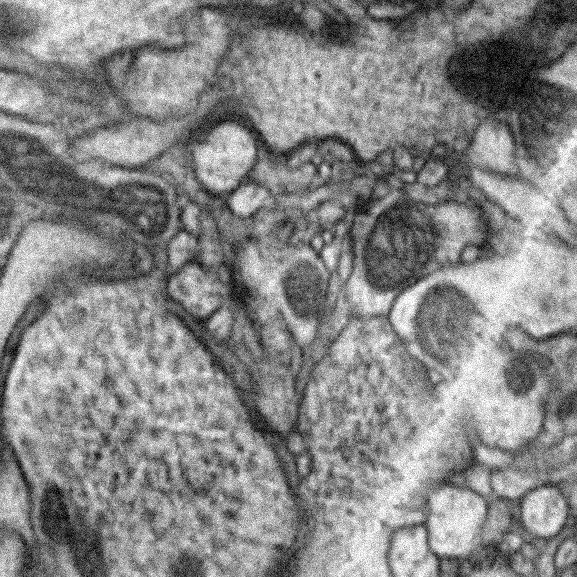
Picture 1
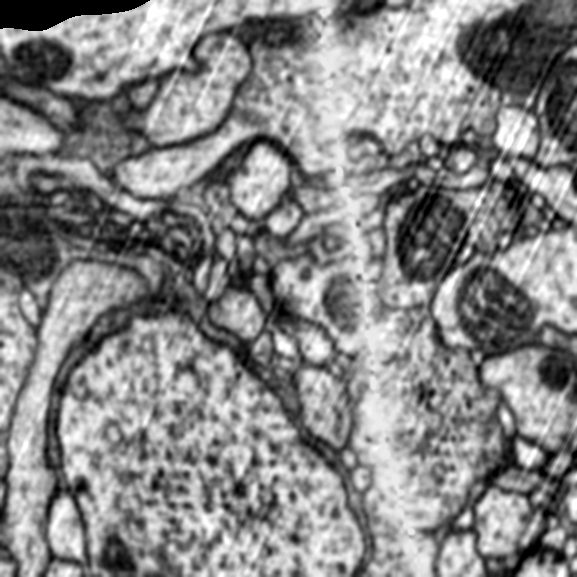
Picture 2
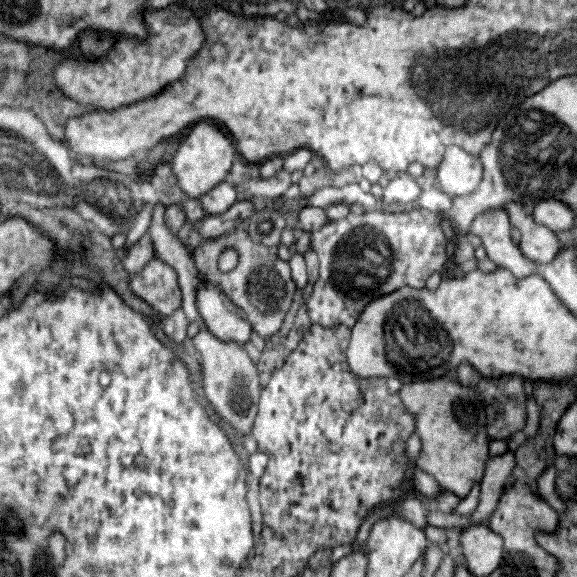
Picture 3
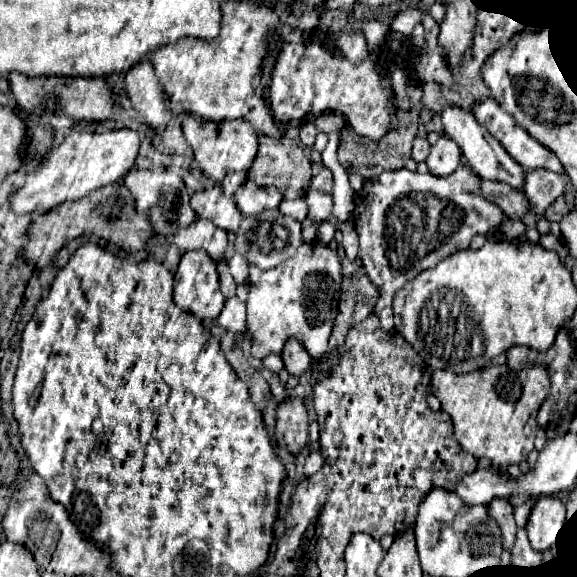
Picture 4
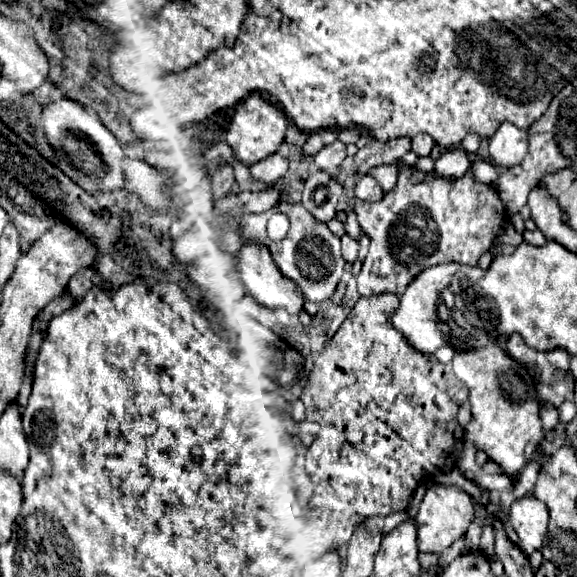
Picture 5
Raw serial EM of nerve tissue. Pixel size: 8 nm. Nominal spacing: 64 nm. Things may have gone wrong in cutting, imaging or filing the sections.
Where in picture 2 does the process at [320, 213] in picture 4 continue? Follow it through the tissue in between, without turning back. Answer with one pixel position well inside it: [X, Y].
[366, 204]

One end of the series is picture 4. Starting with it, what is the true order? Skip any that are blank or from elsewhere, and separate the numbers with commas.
4, 1, 2, 3, 5

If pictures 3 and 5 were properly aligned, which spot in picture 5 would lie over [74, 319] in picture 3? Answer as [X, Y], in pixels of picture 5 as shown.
[131, 311]

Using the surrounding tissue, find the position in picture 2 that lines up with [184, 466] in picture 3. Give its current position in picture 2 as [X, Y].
[287, 487]

